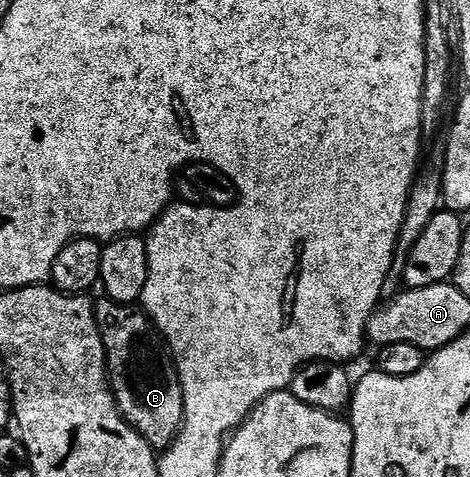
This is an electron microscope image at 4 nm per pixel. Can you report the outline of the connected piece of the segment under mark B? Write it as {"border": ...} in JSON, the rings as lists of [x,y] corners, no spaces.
{"border":[[[109,299],[99,300],[94,307],[94,318],[104,343],[106,352],[106,380],[110,382],[110,394],[122,418],[130,424],[156,451],[164,451],[174,442],[174,436],[182,425],[182,388],[178,382],[178,373],[173,360],[146,314],[146,310],[137,304],[121,305]]]}

